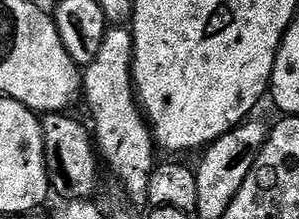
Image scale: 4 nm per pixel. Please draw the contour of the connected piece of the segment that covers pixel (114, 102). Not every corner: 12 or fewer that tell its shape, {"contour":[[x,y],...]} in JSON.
{"contour":[[111,26],[81,74],[93,134],[135,202],[157,143],[135,97],[135,36]]}

